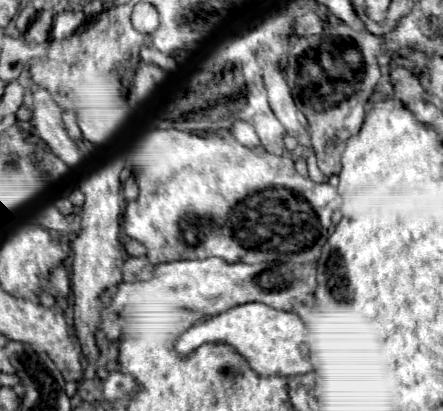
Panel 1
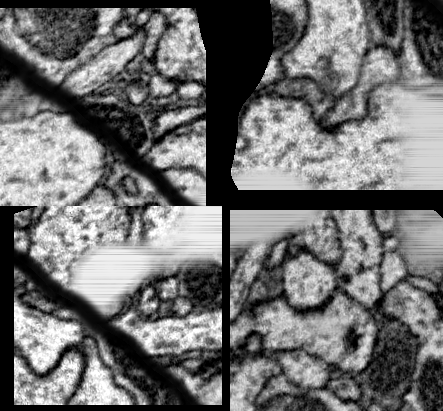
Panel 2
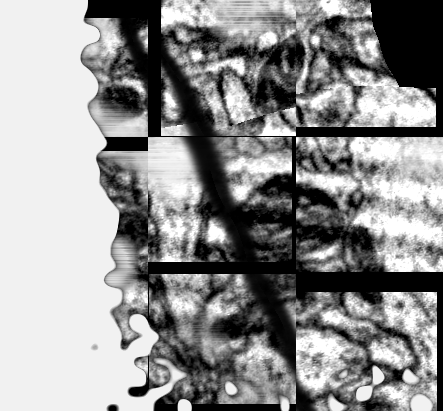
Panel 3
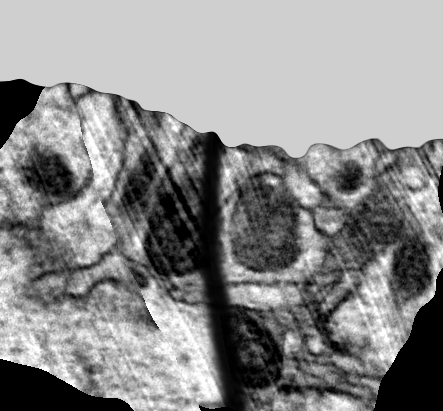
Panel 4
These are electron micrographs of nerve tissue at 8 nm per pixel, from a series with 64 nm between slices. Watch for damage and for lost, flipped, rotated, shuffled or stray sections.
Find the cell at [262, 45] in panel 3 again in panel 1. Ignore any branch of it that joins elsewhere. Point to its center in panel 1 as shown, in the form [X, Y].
[311, 24]

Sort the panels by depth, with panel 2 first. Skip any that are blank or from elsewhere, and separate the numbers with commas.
2, 4, 3, 1

